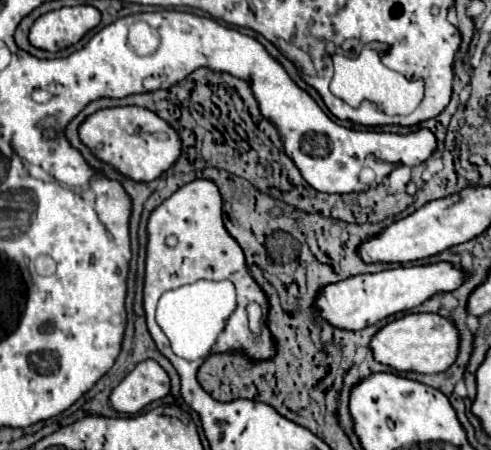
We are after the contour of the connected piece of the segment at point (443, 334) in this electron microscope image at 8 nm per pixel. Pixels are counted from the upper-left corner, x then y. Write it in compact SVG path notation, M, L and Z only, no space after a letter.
M406 314L390 324L386 324L372 340L372 352L374 358L386 366L392 366L400 372L422 372L422 374L436 374L436 372L444 372L448 370L460 352L460 332L456 328L456 324L452 320L448 320L446 316L440 314Z

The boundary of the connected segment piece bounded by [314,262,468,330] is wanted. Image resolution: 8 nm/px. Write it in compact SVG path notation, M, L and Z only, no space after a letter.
M432 262L426 266L398 266L384 272L352 276L338 284L330 284L320 290L314 306L322 314L322 318L328 320L332 326L344 330L362 330L396 312L416 308L436 294L460 288L466 276L466 270L460 270L450 262Z

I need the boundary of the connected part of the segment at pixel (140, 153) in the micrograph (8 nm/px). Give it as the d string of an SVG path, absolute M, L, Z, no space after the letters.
M140 106L98 110L80 126L80 138L100 160L112 164L118 172L136 182L156 180L160 174L170 170L182 154L182 140L178 132L172 130L172 126L168 126L168 122L158 114Z

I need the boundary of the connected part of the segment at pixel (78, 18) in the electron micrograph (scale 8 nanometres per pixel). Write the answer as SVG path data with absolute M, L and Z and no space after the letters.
M88 4L52 10L34 22L30 28L30 42L36 48L58 52L76 44L86 32L98 26L98 22L100 12Z

